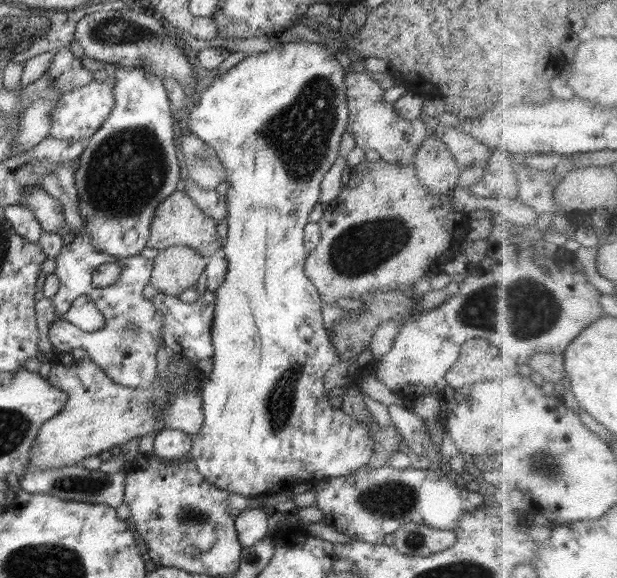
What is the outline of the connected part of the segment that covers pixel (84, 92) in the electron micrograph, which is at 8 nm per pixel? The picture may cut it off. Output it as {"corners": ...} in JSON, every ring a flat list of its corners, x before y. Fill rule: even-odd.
{"corners":[[107,78,106,81,92,81,64,93,51,112,51,128,49,128,48,136,67,142,90,139,107,121,115,106,113,88,115,88,115,78]]}

